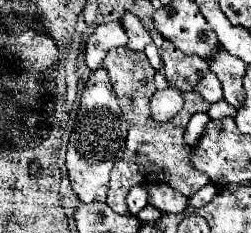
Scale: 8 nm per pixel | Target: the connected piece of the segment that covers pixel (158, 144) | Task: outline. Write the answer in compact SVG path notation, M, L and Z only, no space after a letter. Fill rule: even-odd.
M117 47L107 53L103 67L109 73L109 79L111 79L113 91L119 99L123 117L129 123L125 153L111 169L111 185L109 185L107 205L119 215L131 215L125 199L133 185L167 183L167 185L179 189L179 193L183 193L185 197L191 197L197 189L207 185L209 177L203 171L197 171L189 163L189 145L185 143L183 137L185 137L185 127L187 127L191 115L197 111L207 111L209 103L191 91L189 105L185 107L185 115L175 115L171 121L159 123L159 121L151 119L151 113L149 113L149 99L155 93L155 85L153 85L155 69L151 67L145 53L133 53L127 47Z

